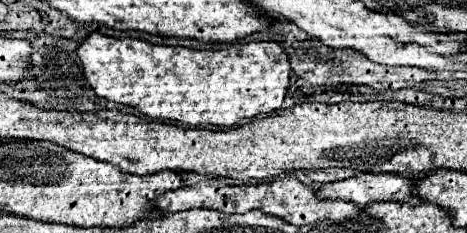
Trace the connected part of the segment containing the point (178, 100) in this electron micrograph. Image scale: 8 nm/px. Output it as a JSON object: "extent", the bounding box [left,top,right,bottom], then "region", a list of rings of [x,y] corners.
{"extent":[78,31,292,127],"region":[[[94,31],[78,47],[78,57],[82,61],[84,75],[98,97],[136,107],[152,119],[170,119],[184,125],[234,127],[242,123],[242,119],[276,113],[282,109],[292,75],[288,55],[276,41],[250,41],[232,45],[230,49],[200,51],[190,47],[152,45],[134,37],[116,39]]]}

